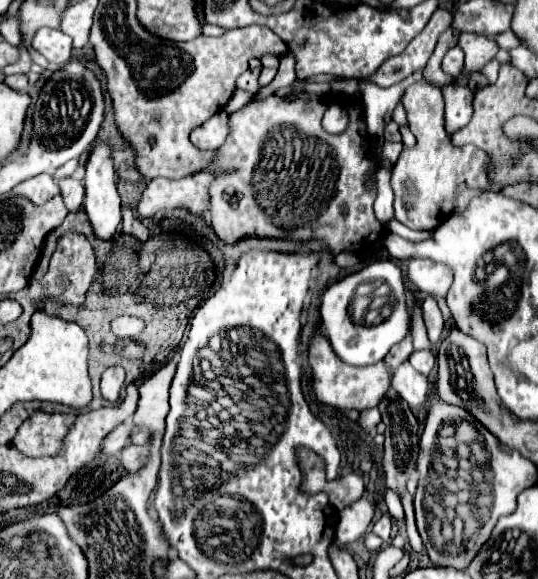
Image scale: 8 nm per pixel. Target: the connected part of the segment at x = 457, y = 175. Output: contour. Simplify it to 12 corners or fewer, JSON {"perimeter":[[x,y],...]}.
{"perimeter":[[441,88],[403,96],[417,146],[393,174],[395,218],[435,230],[455,188],[489,188],[487,156],[455,148]]}

